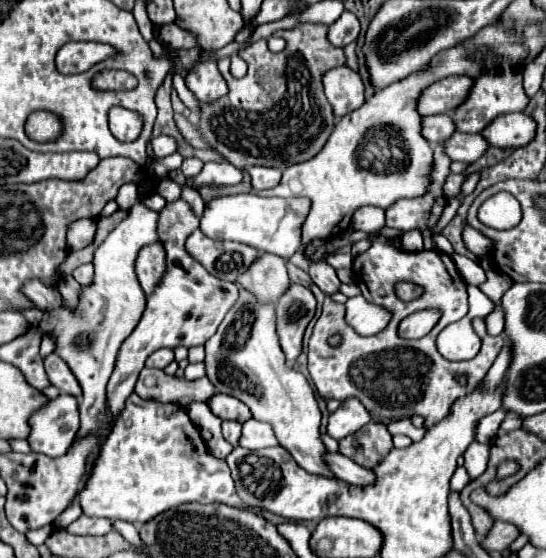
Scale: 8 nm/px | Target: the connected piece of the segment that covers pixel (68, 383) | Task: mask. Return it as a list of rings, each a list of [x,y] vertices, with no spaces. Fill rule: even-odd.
[[[50,353],[46,359],[44,359],[44,369],[46,369],[46,375],[48,375],[48,381],[58,387],[62,393],[68,393],[68,395],[74,395],[76,399],[82,397],[82,389],[74,377],[74,373],[68,369],[68,365],[56,355],[56,353]]]

